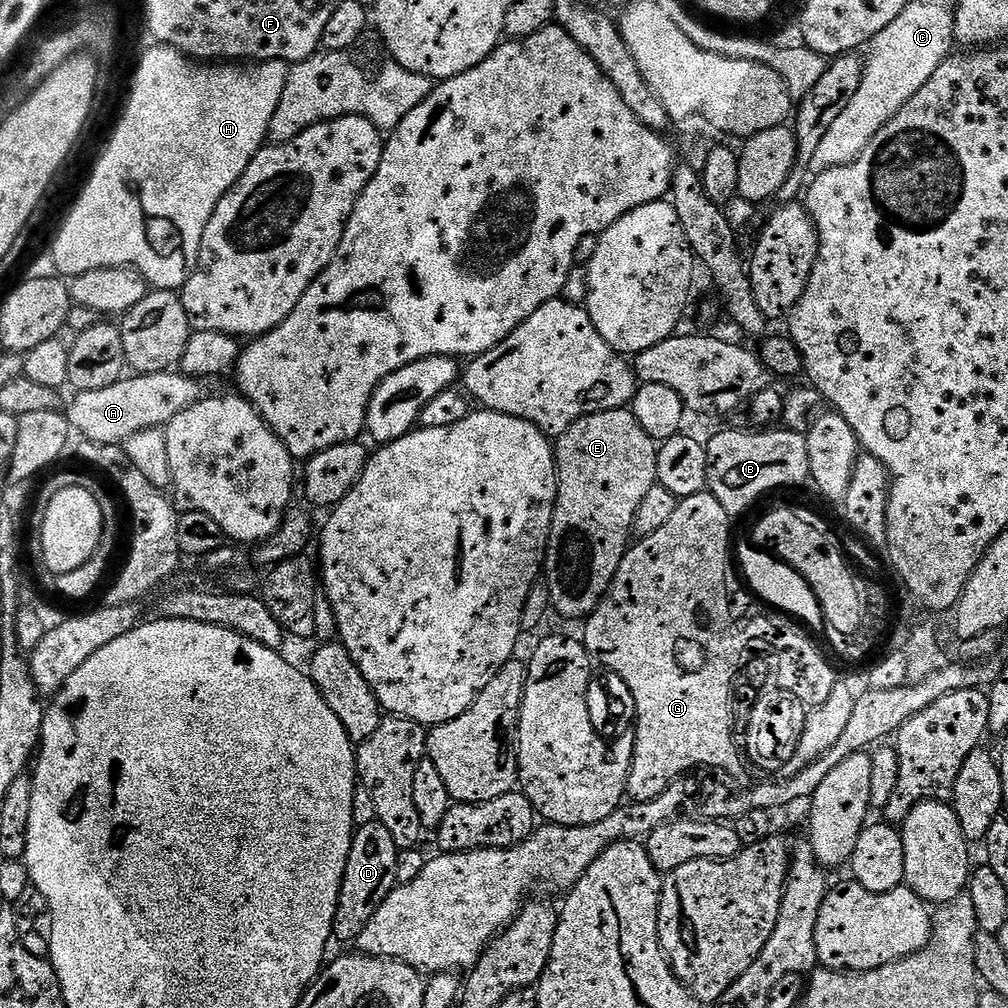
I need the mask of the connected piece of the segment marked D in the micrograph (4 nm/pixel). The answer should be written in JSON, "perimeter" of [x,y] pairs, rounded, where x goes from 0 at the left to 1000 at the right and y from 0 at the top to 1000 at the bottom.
{"perimeter":[[[376,815],[361,817],[349,826],[349,838],[347,839],[347,851],[343,851],[343,867],[339,871],[339,883],[335,891],[335,903],[331,911],[329,928],[334,934],[353,934],[363,923],[367,911],[371,911],[371,903],[383,895],[383,891],[393,880],[393,864],[395,863],[395,851],[398,842],[393,840],[391,831],[383,819]]]}

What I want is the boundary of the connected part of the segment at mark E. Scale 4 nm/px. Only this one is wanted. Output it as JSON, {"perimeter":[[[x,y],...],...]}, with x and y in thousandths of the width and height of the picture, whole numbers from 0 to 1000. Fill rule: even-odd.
{"perimeter":[[[610,405],[604,409],[591,409],[588,413],[579,413],[573,419],[569,419],[569,423],[565,423],[561,429],[555,430],[550,440],[552,449],[552,505],[548,511],[548,525],[544,531],[544,546],[540,550],[538,561],[538,571],[544,577],[546,593],[548,594],[547,602],[554,610],[561,611],[563,615],[576,614],[575,616],[578,616],[587,610],[587,606],[592,603],[599,590],[603,588],[603,584],[607,582],[607,575],[611,571],[613,562],[617,558],[617,554],[623,549],[625,537],[628,535],[627,524],[632,523],[633,502],[637,502],[637,494],[641,494],[641,486],[652,479],[652,445],[652,438],[644,435],[641,427],[637,427],[637,423],[623,405]]]}

